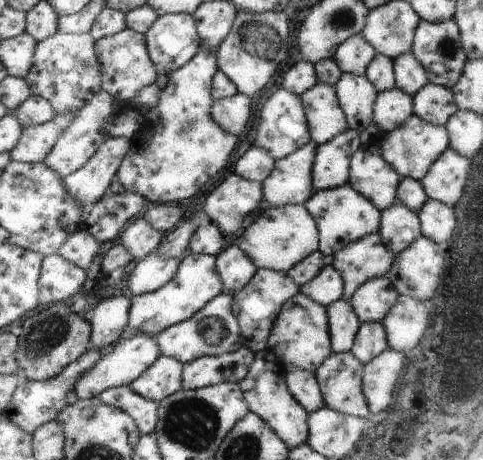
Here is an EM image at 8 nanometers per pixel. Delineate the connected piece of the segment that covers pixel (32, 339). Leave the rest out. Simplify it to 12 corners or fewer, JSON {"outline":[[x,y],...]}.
{"outline":[[65,302],[27,318],[21,379],[59,377],[93,347],[93,324]]}

